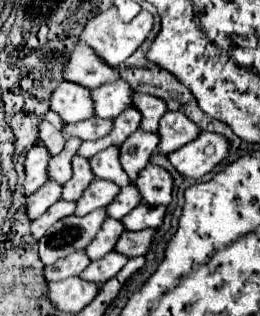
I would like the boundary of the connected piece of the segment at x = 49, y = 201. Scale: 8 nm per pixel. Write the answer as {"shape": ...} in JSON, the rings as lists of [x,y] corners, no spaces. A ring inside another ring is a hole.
{"shape":[[[43,184],[35,194],[31,194],[25,202],[25,214],[29,220],[39,218],[49,206],[53,206],[53,202],[57,202],[61,198],[61,188],[59,184]]]}

